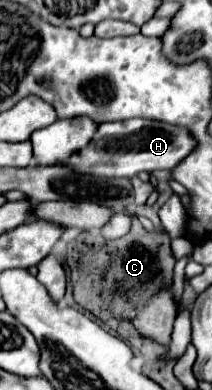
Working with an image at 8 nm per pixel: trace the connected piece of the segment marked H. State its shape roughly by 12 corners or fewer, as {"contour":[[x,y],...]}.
{"contour":[[105,122],[61,166],[97,178],[171,170],[195,148],[173,124]]}

